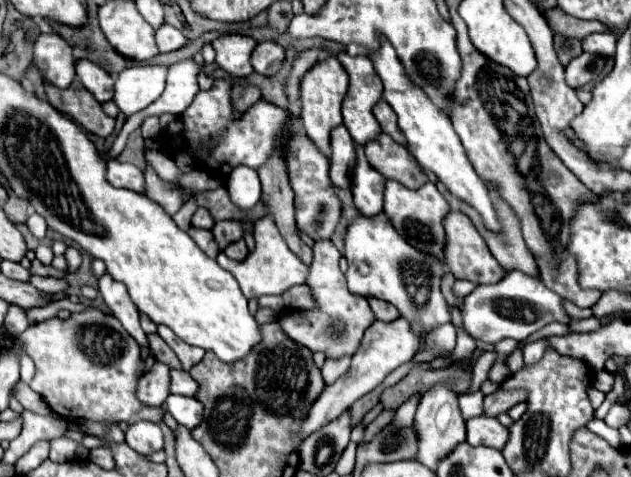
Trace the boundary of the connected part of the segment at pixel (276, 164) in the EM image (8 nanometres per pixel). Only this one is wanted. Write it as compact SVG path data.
M274 155L266 165L258 169L262 181L262 205L266 215L274 217L276 227L280 229L288 247L300 255L300 259L310 265L312 249L298 237L296 219L294 219L294 191L290 187L286 167L278 155Z

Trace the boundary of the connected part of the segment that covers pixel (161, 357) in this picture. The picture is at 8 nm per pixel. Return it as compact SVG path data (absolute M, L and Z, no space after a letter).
M148 335L148 343L150 343L152 355L154 355L158 361L168 363L172 369L180 369L180 361L178 361L176 353L166 345L164 339L160 339L160 335Z

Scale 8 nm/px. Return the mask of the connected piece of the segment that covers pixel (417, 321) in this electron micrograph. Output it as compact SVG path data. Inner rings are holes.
M384 213L372 219L366 219L364 215L360 215L358 219L352 221L346 233L346 259L350 265L346 273L348 289L362 297L372 295L372 297L392 303L400 311L400 317L412 323L412 331L416 331L416 335L426 337L430 331L450 321L448 305L440 293L440 279L444 273L444 265L438 259L422 255L420 251L410 247L396 233L396 229L392 227L392 223L388 221ZM408 285L428 285L430 287L428 301L422 309L412 303Z

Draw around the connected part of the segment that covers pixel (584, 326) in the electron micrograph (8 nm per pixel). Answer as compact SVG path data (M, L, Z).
M594 316L587 319L575 321L569 325L571 331L576 333L592 332L599 329L601 326L602 322Z

